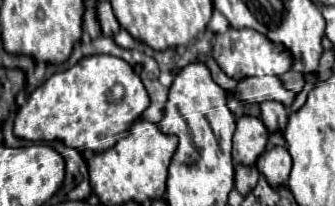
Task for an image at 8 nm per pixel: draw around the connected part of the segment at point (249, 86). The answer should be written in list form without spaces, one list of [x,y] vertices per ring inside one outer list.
[[[275,75],[271,77],[249,77],[243,79],[237,85],[237,91],[233,91],[237,99],[243,99],[247,103],[263,103],[263,101],[279,101],[285,107],[291,107],[295,93],[289,91],[283,81]]]

